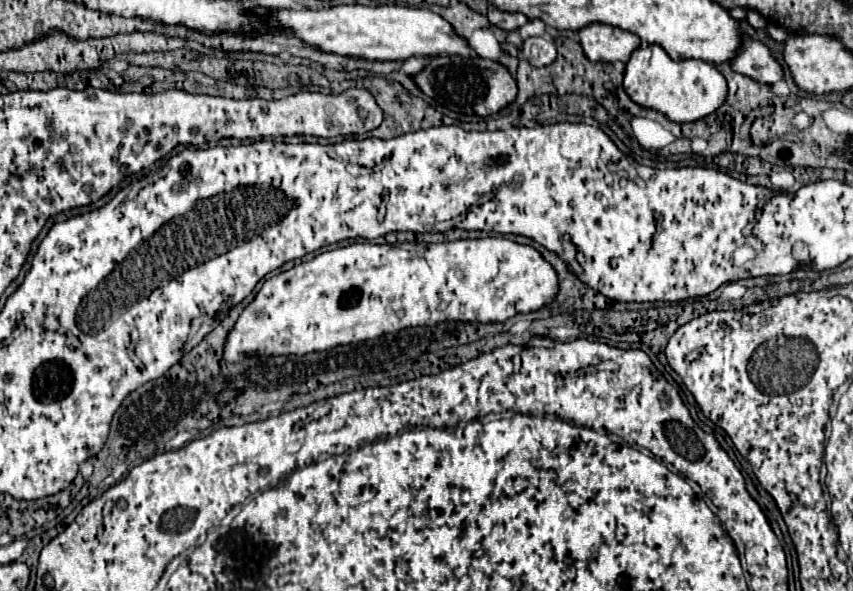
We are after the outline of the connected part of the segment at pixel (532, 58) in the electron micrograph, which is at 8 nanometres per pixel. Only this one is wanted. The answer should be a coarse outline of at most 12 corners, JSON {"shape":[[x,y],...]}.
{"shape":[[526,38],[522,56],[532,66],[552,64],[556,46],[552,38]]}

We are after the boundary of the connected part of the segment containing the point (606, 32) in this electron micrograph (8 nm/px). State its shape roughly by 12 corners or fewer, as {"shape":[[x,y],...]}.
{"shape":[[590,24],[578,36],[590,62],[628,62],[636,34]]}

